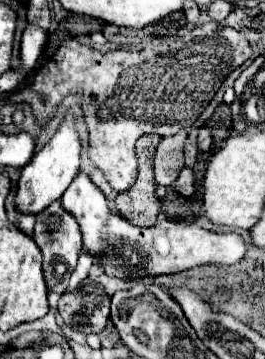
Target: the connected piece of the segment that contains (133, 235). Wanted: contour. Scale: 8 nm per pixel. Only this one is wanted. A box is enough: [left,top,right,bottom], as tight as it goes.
[62,173,248,279]

